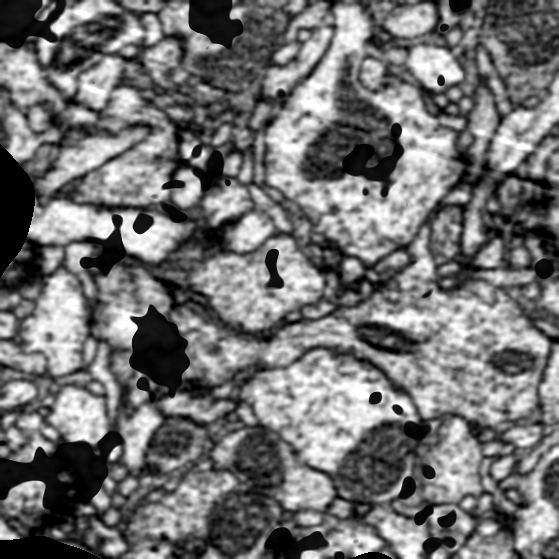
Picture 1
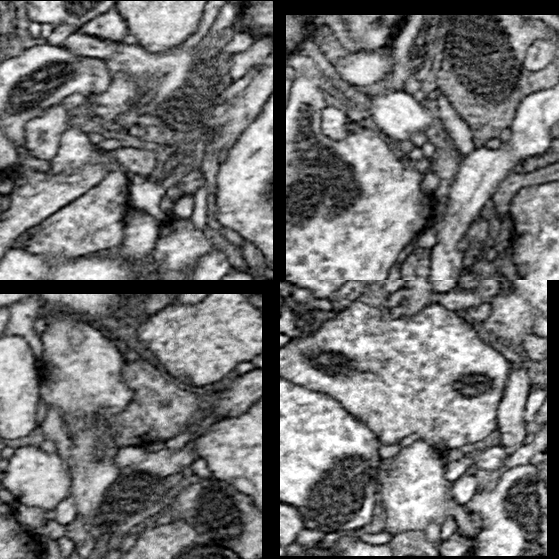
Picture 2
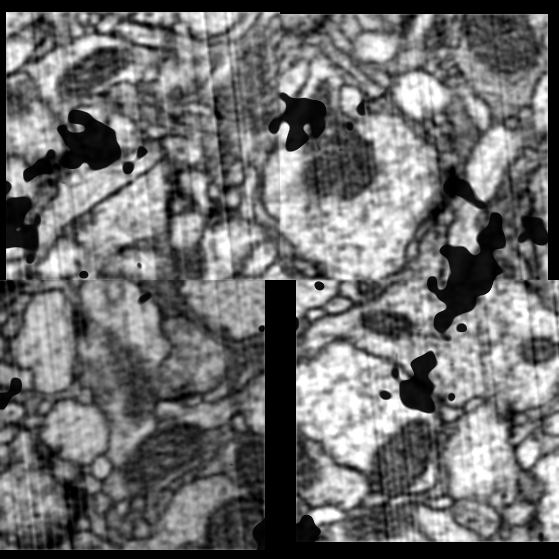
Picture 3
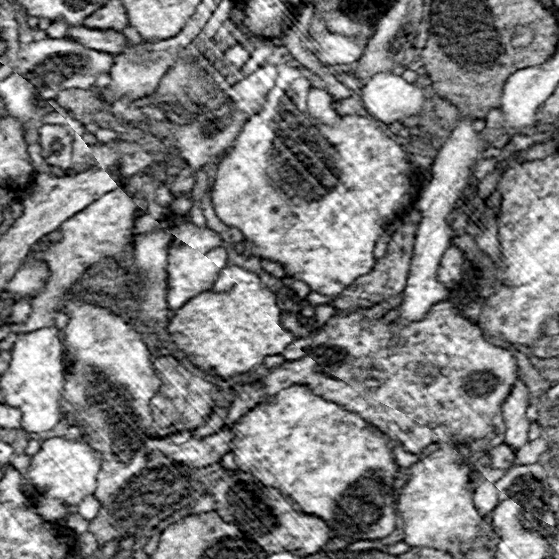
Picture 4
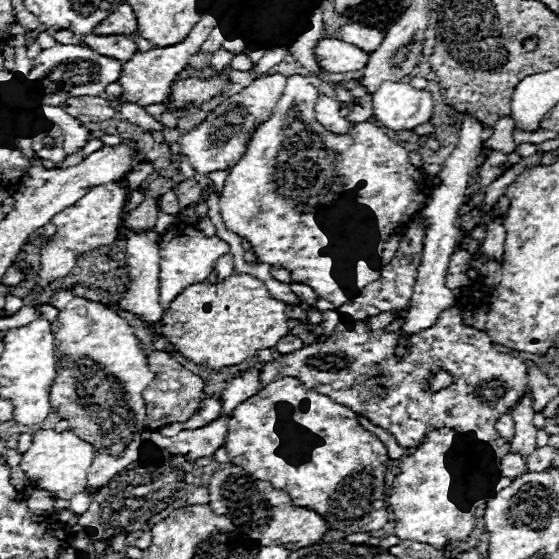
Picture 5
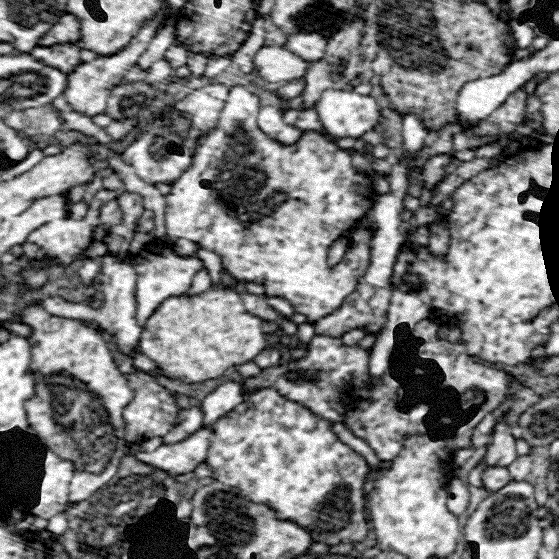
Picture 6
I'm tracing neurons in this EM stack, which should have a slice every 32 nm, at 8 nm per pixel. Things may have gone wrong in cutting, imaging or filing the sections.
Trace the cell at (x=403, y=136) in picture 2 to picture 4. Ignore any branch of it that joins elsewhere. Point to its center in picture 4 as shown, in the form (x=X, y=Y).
(x=390, y=98)

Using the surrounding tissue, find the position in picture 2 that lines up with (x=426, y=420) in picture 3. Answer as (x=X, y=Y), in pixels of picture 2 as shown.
(x=363, y=455)

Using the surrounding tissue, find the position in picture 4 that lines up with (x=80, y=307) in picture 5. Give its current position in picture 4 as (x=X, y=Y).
(x=88, y=314)

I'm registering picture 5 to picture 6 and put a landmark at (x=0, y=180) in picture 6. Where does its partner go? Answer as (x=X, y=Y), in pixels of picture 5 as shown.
(x=55, y=168)

